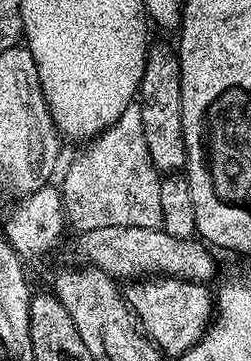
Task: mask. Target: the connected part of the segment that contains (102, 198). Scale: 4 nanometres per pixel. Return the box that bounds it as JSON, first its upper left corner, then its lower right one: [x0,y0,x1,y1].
[62,104,162,232]

